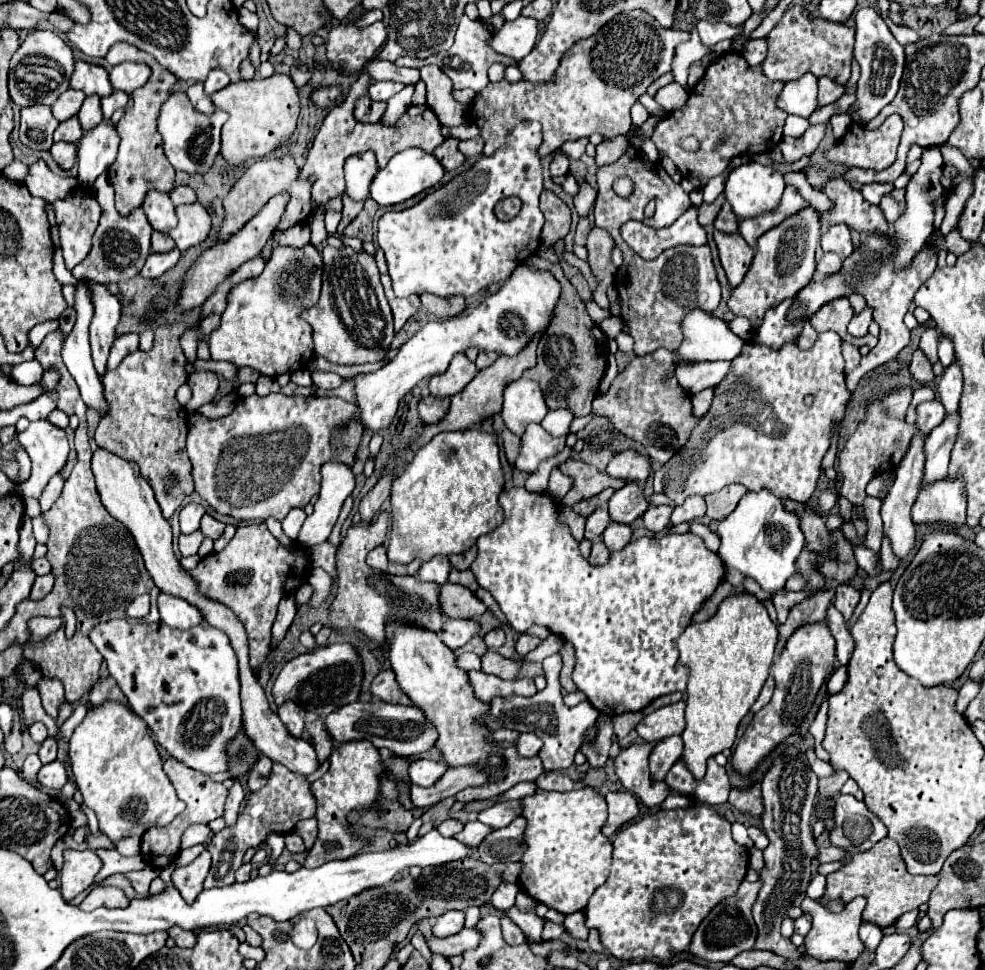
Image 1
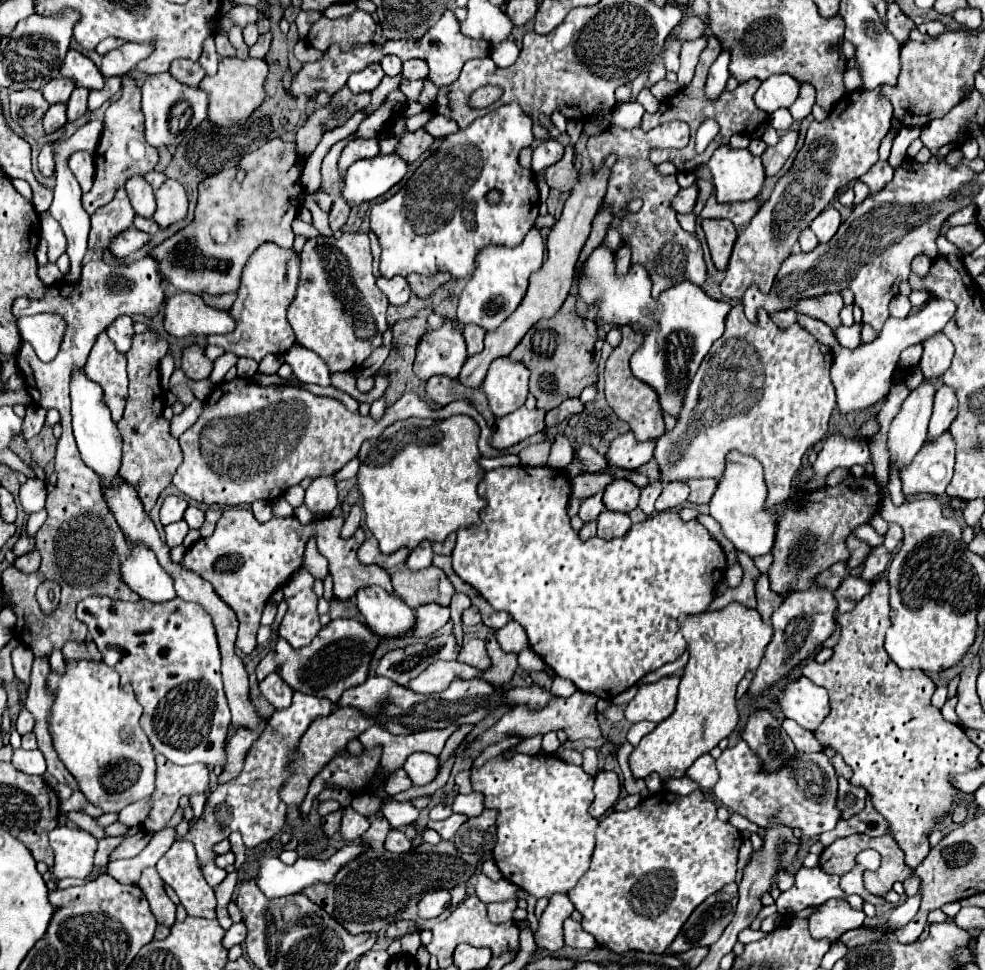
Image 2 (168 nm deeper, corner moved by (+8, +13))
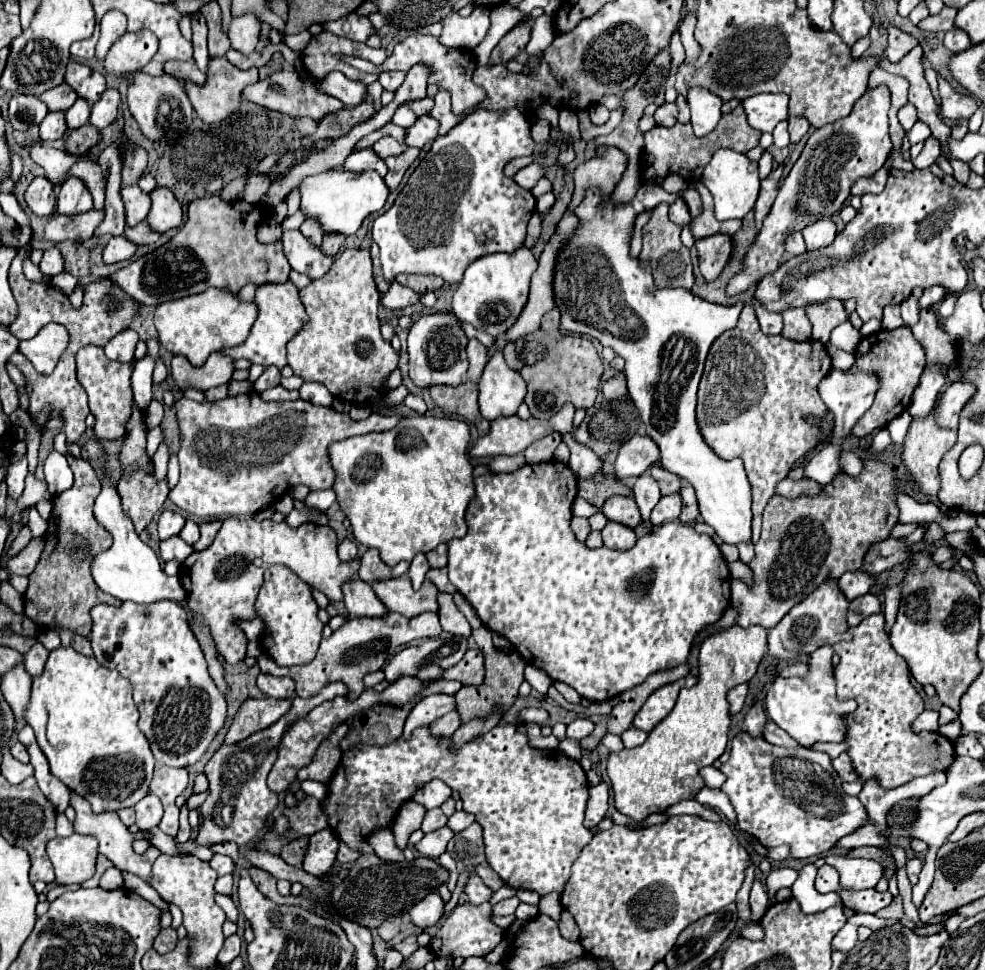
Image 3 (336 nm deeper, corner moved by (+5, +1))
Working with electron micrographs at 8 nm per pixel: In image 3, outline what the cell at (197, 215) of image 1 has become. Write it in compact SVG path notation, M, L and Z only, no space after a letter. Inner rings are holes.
M157 188L149 196L153 200L153 206L147 216L147 222L155 232L163 234L163 232L167 232L171 228L179 228L183 224L181 204L177 202L177 198L173 196L173 192L169 188Z

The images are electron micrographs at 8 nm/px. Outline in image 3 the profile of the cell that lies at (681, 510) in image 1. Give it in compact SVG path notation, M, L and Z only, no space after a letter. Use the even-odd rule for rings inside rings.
M669 494L669 496L661 496L659 504L655 506L655 510L651 512L651 522L655 526L677 520L681 514L681 498L679 494Z

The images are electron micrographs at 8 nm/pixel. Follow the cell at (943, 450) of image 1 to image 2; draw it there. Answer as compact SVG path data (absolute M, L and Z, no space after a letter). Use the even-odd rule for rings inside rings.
M940 386L936 390L934 396L934 414L930 418L930 426L928 426L928 438L938 438L938 434L942 434L944 430L950 428L952 420L956 418L958 412L958 398L954 394L954 390L950 386Z

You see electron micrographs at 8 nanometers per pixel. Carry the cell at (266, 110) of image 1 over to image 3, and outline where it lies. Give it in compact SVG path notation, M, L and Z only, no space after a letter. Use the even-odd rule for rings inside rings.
M211 58L209 62L209 74L207 74L207 84L205 86L197 86L193 82L185 82L185 92L197 112L197 116L207 122L207 124L217 124L225 118L229 118L231 114L239 112L239 106L243 102L243 90L251 84L259 82L259 72L257 68L249 68L249 70L239 70L237 66L233 66L227 58Z

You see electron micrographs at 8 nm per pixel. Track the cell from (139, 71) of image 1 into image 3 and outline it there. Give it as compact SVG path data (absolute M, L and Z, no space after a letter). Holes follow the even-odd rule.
M151 30L127 32L119 42L115 42L105 58L105 72L125 78L131 72L141 70L157 54L159 40Z

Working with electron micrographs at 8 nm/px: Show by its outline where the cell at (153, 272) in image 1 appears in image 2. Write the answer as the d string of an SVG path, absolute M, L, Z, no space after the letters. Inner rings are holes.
M130 226L130 230L120 232L120 234L110 242L108 250L110 250L112 256L116 256L116 258L124 258L124 256L136 252L138 248L142 248L148 240L150 240L148 234L144 234L144 232L136 230L134 226Z

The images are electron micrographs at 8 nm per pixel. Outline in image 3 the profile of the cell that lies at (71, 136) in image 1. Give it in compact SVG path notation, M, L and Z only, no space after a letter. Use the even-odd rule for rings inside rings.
M49 112L49 114L45 116L45 120L41 122L39 130L41 130L41 140L45 140L45 142L63 138L65 132L67 132L65 112Z

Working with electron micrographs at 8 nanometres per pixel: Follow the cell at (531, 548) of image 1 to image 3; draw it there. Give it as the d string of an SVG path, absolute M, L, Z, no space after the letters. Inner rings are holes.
M551 460L551 462L545 462L545 464L527 464L527 466L523 466L515 472L509 472L509 474L489 472L485 476L475 478L475 492L477 492L477 496L469 504L467 518L465 518L467 526L469 526L467 536L447 544L449 546L447 570L449 570L451 584L469 600L469 604L475 608L481 622L489 630L507 638L529 666L535 666L535 668L543 670L555 682L569 684L571 688L575 688L579 692L579 696L583 696L591 702L607 702L607 700L623 694L625 690L631 690L631 688L643 684L643 680L649 674L685 664L685 660L689 656L693 636L703 626L717 622L721 618L723 610L729 608L731 574L729 574L727 562L725 562L721 550L715 546L715 542L707 534L697 534L691 524L685 524L685 522L679 522L679 520L663 524L659 530L639 538L637 544L631 550L611 550L611 548L605 548L605 546L601 546L601 550L591 550L583 542L579 542L573 536L573 530L569 528L571 506L573 506L573 500L577 496L577 478L561 462Z

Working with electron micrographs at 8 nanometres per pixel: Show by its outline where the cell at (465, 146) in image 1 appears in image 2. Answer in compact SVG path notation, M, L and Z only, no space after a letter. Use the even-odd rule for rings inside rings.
M432 114L430 120L424 124L424 130L428 130L428 134L432 134L434 138L444 138L446 134L452 134L458 130L458 126L446 118L446 116L440 116L440 114Z

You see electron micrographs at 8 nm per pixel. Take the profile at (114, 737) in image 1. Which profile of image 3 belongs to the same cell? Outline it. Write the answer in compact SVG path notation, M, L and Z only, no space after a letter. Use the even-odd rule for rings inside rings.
M61 646L49 654L41 678L33 680L31 702L27 706L25 718L35 730L37 742L49 760L51 774L87 798L95 814L131 808L149 794L155 758L149 750L147 738L137 728L139 712L131 696L131 684L119 672L103 668L95 658L87 658L73 648Z

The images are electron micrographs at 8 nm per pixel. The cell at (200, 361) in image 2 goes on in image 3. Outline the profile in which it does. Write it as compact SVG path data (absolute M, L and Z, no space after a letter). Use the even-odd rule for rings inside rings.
M221 352L211 354L203 366L191 366L187 358L173 356L171 376L179 388L195 388L207 392L209 388L227 384L233 374L233 360Z

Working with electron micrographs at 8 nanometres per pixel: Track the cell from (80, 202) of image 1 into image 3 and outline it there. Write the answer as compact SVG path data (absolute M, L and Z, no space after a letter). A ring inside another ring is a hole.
M51 246L45 250L39 268L41 268L41 272L45 272L49 276L55 276L55 274L65 270L65 260L63 260L63 254L59 252L57 246Z

